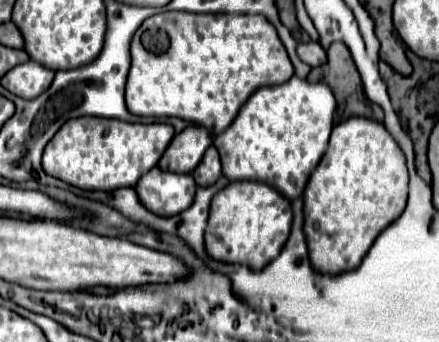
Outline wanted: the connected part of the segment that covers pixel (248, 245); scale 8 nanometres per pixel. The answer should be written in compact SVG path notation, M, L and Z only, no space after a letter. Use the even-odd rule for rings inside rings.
M253 180L231 182L221 192L217 192L211 202L209 226L205 230L205 248L215 260L247 264L253 270L261 270L261 266L279 256L289 238L291 222L291 202L273 186Z

